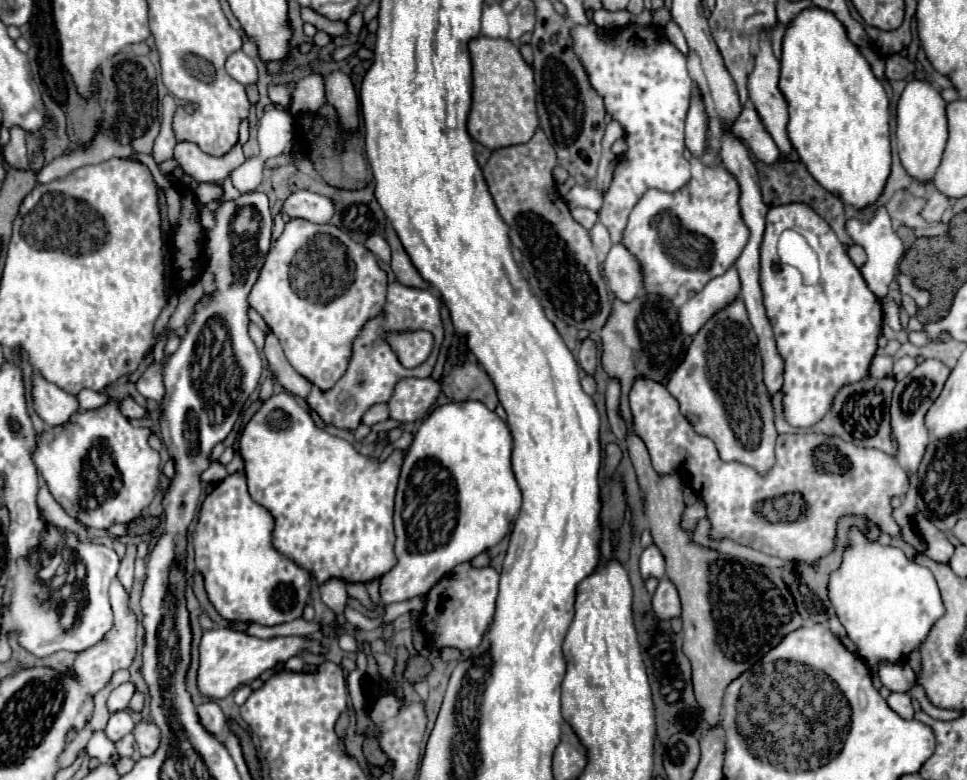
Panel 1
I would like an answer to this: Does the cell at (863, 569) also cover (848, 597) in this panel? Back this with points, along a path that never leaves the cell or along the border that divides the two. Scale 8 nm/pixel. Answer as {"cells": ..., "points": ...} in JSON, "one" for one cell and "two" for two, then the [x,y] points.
{"cells":"one","points":[[857,584]]}

